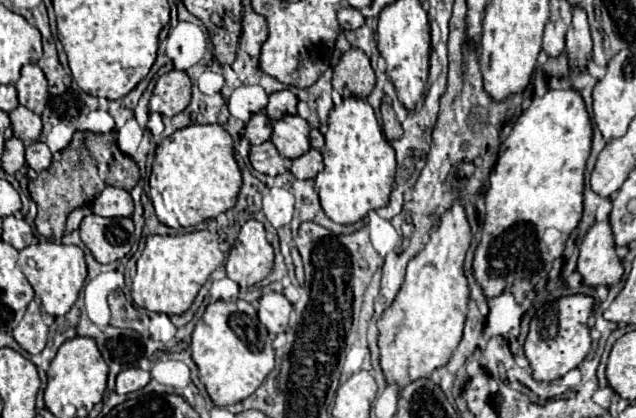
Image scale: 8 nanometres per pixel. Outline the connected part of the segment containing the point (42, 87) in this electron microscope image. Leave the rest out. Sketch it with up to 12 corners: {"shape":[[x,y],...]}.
{"shape":[[26,64],[16,82],[22,106],[42,114],[48,100],[44,72]]}

